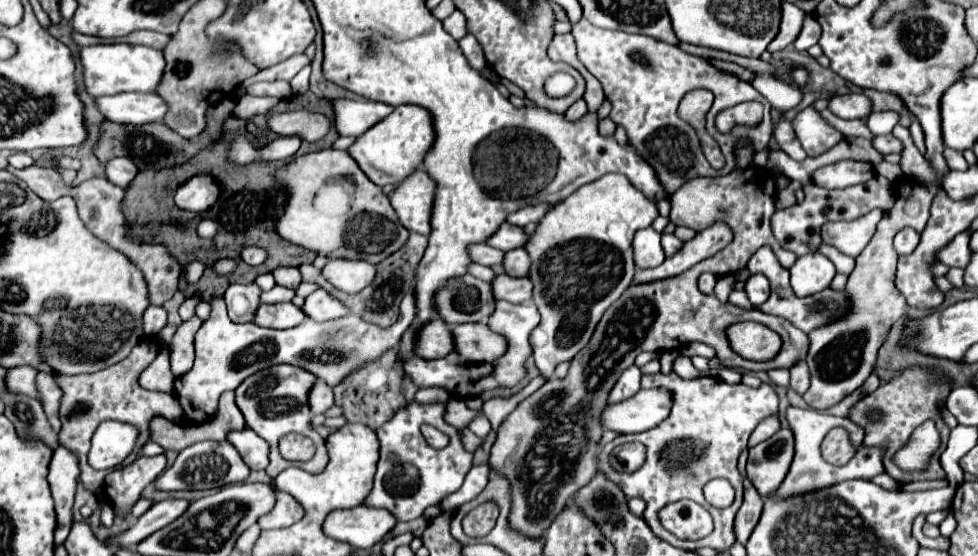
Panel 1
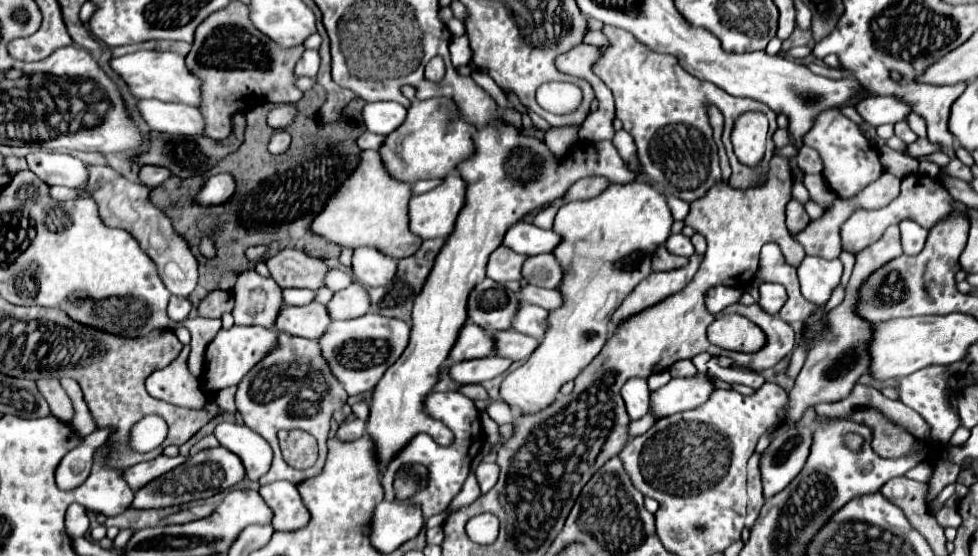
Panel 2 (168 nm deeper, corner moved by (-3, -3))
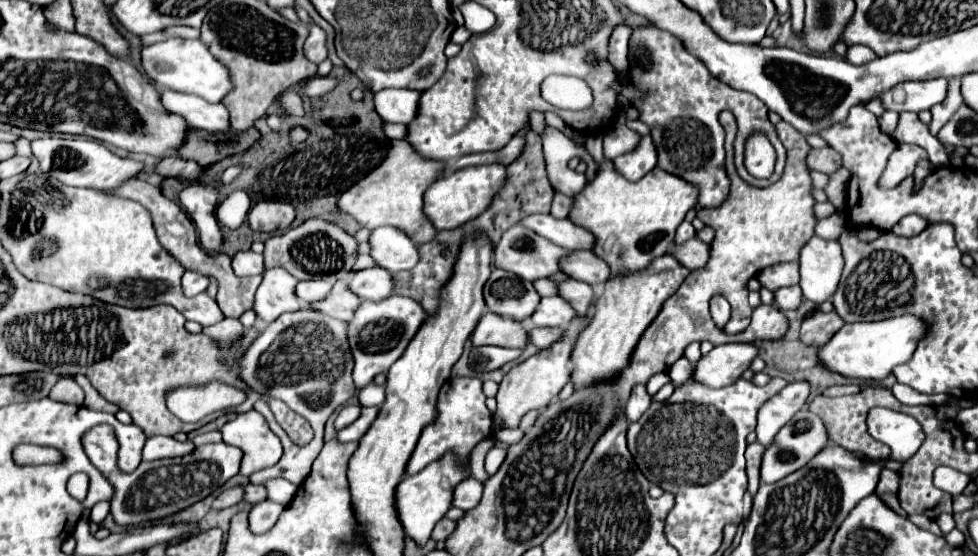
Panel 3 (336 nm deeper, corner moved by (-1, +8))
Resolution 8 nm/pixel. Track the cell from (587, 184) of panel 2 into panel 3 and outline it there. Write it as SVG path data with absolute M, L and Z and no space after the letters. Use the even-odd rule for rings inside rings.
M648 135L642 137L634 151L618 155L616 159L612 159L612 165L628 181L642 179L650 169L656 167L656 149L652 139Z

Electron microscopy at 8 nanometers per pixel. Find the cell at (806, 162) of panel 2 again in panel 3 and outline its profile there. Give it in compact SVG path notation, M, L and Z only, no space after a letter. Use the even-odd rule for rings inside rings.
M830 147L808 151L808 167L810 169L822 171L822 173L832 173L840 165L842 165L840 163L840 155L834 149L830 149Z

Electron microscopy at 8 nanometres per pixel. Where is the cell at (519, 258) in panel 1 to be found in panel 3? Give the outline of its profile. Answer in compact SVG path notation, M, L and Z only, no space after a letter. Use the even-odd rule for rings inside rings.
M570 251L560 259L560 273L588 285L604 285L610 269L602 259L592 255L592 251Z

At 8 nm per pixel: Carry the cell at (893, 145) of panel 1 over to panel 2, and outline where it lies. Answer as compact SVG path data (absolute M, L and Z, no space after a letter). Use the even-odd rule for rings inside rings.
M920 138L918 142L914 142L914 146L908 146L908 152L914 156L914 158L920 158L920 156L930 156L934 152L940 152L942 146L940 144L934 144L926 138Z

